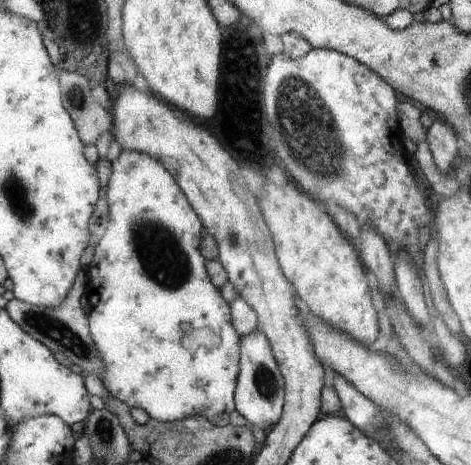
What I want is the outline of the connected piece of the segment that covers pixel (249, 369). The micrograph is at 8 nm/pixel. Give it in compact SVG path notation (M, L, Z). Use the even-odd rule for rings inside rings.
M258 329L240 339L240 368L234 391L235 409L246 418L248 424L254 425L267 435L280 420L285 401L284 379L280 367L272 354L270 342Z

